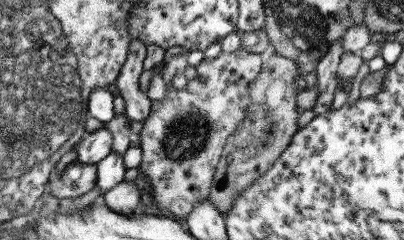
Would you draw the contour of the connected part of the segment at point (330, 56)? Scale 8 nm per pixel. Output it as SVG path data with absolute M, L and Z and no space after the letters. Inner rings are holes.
M337 39L329 46L329 51L325 53L325 57L317 64L317 103L312 108L315 116L321 116L331 110L332 101L335 97L335 91L338 89L337 67L343 49L343 39Z

